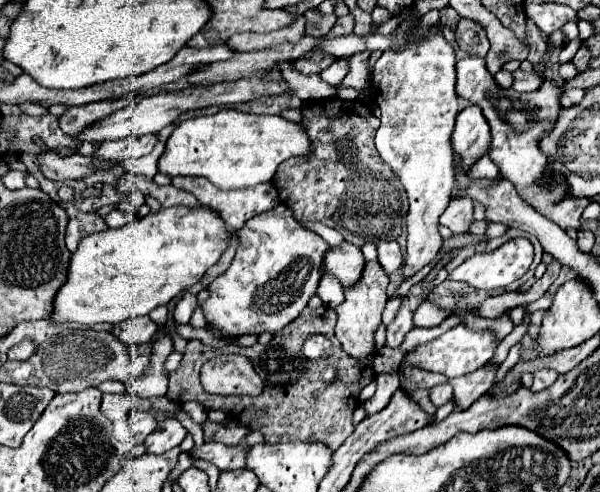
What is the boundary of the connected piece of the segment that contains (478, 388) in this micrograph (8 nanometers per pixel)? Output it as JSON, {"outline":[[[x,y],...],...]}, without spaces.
{"outline":[[[488,362],[486,366],[482,366],[482,370],[476,370],[474,374],[464,374],[462,378],[450,380],[454,388],[454,400],[458,400],[462,408],[468,408],[472,402],[476,402],[480,396],[486,394],[490,384],[494,384],[498,368],[500,364]]]}

